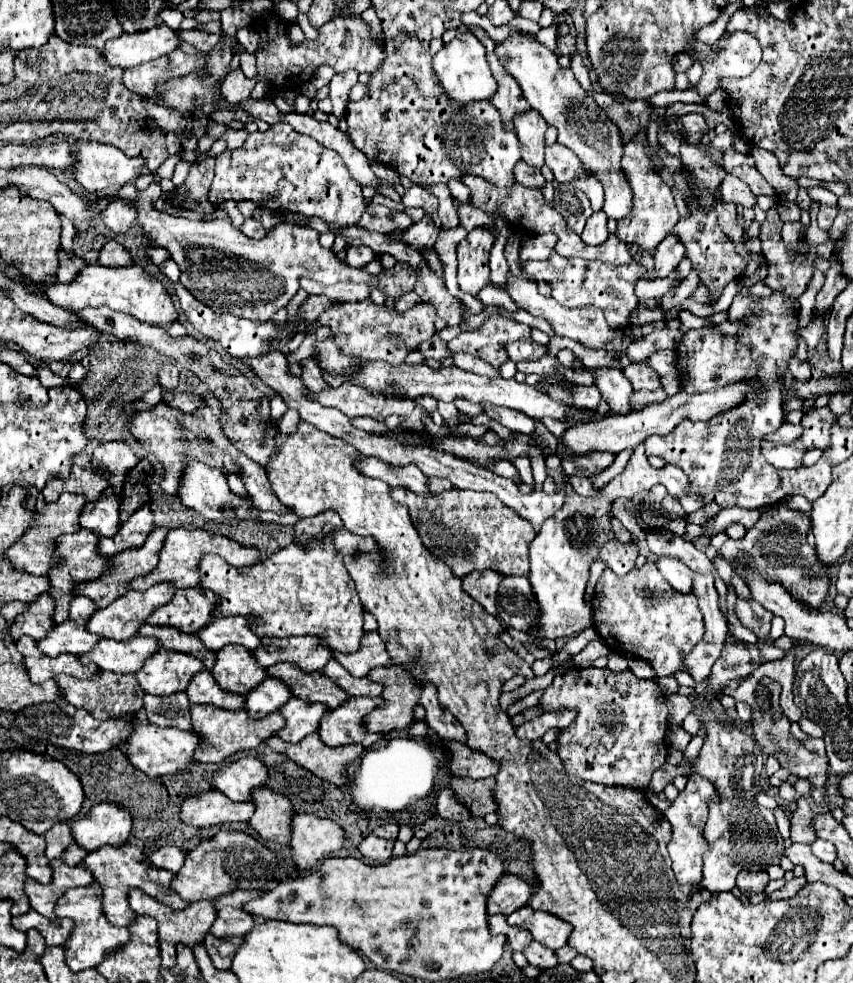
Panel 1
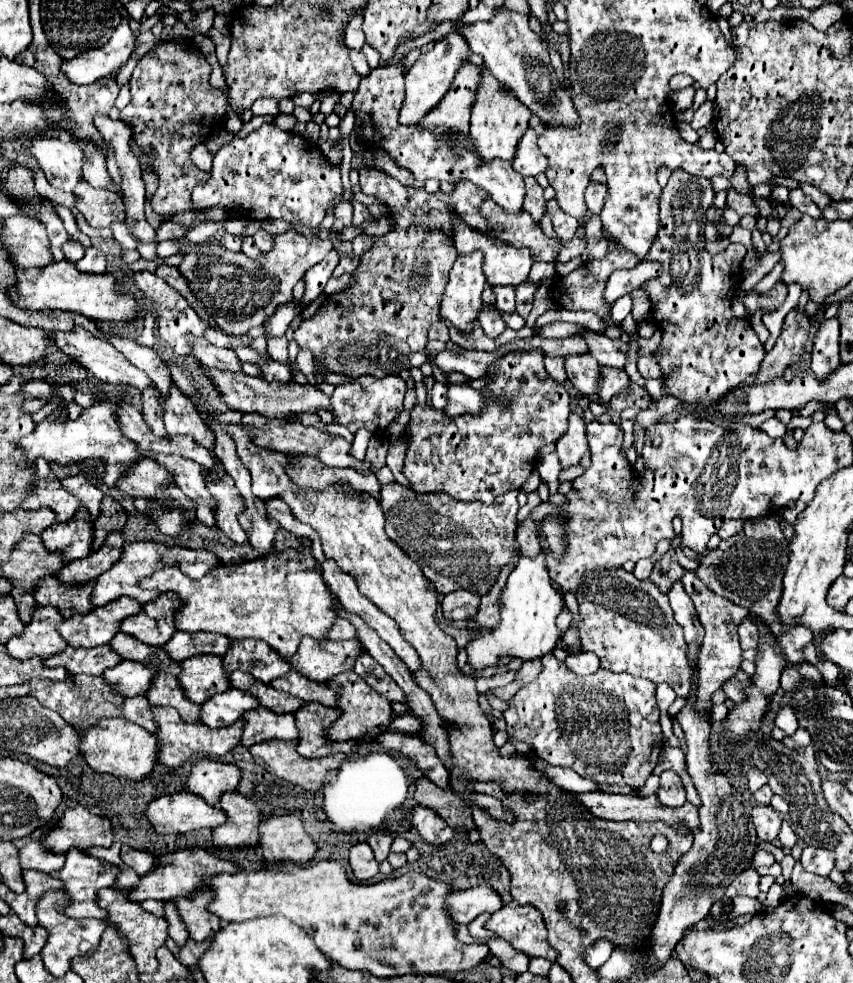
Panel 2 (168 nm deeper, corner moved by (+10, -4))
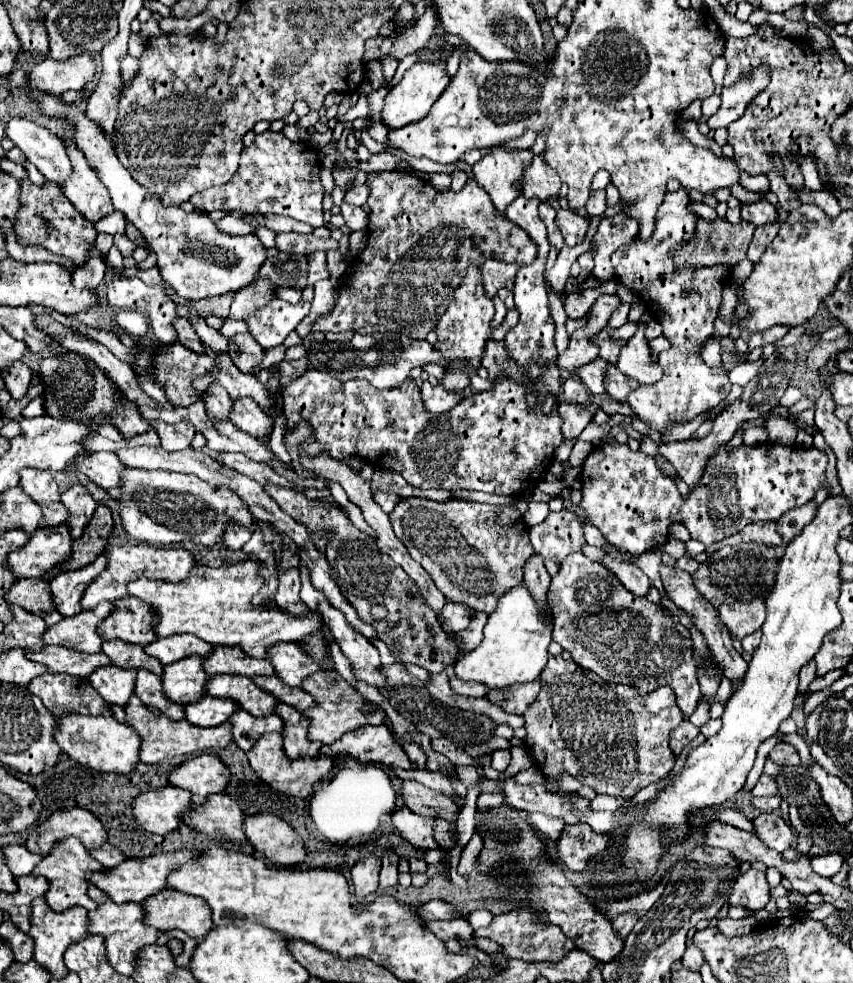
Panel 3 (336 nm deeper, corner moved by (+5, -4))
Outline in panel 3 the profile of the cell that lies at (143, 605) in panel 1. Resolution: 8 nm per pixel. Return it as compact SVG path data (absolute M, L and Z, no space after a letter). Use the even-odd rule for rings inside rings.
M101 602L93 610L85 610L77 616L63 618L59 624L47 628L41 638L45 644L59 644L79 652L101 652L103 638L97 634L97 624L105 616L109 616L111 610L111 602Z

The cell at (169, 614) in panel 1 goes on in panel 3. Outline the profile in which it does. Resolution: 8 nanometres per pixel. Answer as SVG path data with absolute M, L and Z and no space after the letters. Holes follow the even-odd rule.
M121 598L121 600L115 600L115 610L111 612L111 616L107 616L101 624L99 624L99 630L97 634L103 636L103 640L123 640L123 642L129 642L129 644L139 644L139 646L147 646L151 644L157 636L153 634L153 624L157 624L157 616L145 608L145 604L141 604L141 600L137 598Z

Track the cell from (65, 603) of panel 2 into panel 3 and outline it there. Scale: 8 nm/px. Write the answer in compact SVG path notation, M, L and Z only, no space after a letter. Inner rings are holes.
M19 578L17 584L13 584L13 588L9 588L9 592L5 594L5 600L9 600L9 604L21 606L31 614L41 616L47 626L53 626L63 620L63 616L53 606L49 582L45 580Z

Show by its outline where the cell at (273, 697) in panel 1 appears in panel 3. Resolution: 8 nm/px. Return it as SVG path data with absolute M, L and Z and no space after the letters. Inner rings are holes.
M201 698L193 704L185 704L185 720L193 726L219 726L223 724L239 706L233 700L217 700L217 698Z

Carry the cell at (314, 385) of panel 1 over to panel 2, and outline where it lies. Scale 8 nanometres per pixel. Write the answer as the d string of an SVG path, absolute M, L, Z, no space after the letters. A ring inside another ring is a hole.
M270 360L268 364L262 366L262 376L272 382L272 380L278 380L278 382L290 382L292 380L292 368L288 364L280 364L280 362L274 362Z

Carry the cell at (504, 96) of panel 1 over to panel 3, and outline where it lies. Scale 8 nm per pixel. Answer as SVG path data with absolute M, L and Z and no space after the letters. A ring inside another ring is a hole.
M497 146L491 148L489 156L481 158L473 166L473 176L477 184L491 196L501 216L505 216L507 206L517 196L521 196L519 180L523 178L529 160L533 160L533 154L529 150L507 152L503 146Z

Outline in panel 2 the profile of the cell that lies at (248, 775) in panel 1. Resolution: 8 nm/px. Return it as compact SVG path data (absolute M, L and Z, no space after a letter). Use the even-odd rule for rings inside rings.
M198 760L192 766L192 774L188 778L188 790L202 796L208 804L220 806L220 796L224 792L232 792L238 788L242 780L240 768L236 764L224 764L216 760Z

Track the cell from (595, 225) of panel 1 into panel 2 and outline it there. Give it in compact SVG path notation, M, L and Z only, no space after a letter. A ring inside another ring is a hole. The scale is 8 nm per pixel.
M574 234L574 240L564 242L564 248L558 254L558 262L568 262L574 256L580 256L584 252L584 248L586 248L586 238L580 238L578 234Z

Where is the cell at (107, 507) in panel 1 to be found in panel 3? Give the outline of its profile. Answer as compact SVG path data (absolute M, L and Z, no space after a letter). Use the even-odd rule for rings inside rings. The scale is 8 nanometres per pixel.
M65 524L39 528L31 534L29 544L9 554L9 568L17 578L41 578L45 572L71 556L71 536Z

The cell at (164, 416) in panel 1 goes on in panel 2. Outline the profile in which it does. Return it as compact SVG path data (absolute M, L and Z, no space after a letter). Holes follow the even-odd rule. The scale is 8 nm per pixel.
M108 402L86 408L76 420L66 420L66 422L58 422L58 412L52 412L42 424L36 426L32 434L20 440L20 448L26 452L28 464L34 464L38 456L46 458L48 462L56 462L56 464L72 464L72 462L84 462L88 458L98 458L106 462L100 478L108 486L116 486L120 476L128 472L128 464L140 458L136 444L128 440L120 428L116 406Z

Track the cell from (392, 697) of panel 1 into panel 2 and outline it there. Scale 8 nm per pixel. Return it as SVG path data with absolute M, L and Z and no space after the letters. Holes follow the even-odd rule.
M342 672L340 676L334 676L332 680L328 680L328 684L338 694L340 708L342 708L342 716L326 730L326 736L330 740L336 742L336 740L360 738L366 732L370 732L378 726L388 726L392 722L392 718L394 718L392 704L384 696L380 696L376 690L372 690L368 684L364 684L364 680L360 680L360 676L356 676L356 672Z

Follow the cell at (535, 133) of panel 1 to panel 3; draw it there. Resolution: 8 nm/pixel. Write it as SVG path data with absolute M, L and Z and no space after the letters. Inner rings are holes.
M535 156L529 168L525 170L525 184L523 184L523 196L527 200L537 198L539 202L549 204L553 198L559 196L561 180L553 168L549 168L541 156Z

